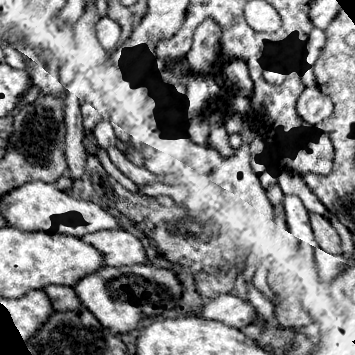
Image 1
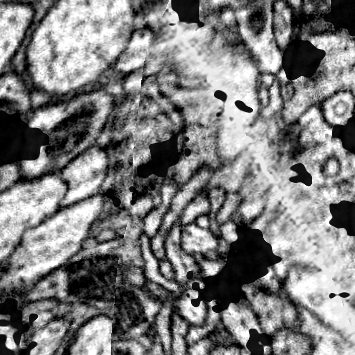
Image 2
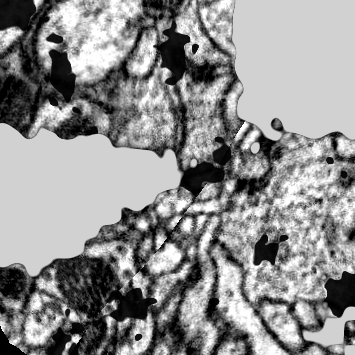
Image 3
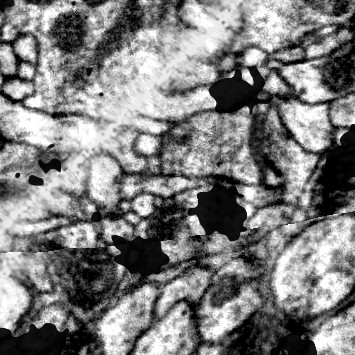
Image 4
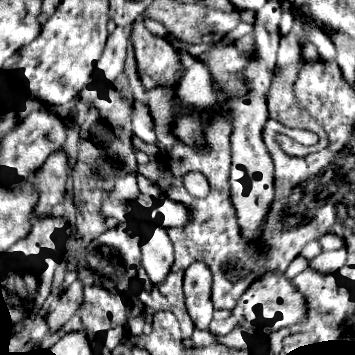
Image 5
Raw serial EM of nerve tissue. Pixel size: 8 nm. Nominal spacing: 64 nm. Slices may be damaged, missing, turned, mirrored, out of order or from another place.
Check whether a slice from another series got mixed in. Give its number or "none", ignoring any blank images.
none

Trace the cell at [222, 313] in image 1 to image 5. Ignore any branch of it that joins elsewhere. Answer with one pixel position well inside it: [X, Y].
[112, 60]

